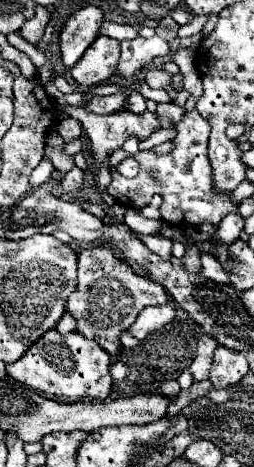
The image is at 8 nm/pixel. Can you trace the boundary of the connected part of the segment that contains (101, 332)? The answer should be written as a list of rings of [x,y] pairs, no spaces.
[[[89,247],[79,253],[79,283],[73,295],[69,295],[65,311],[75,317],[77,333],[97,341],[107,353],[121,351],[119,333],[127,331],[143,307],[167,303],[167,291],[163,285],[153,283],[147,277],[135,275],[127,263],[119,261],[109,247]]]

